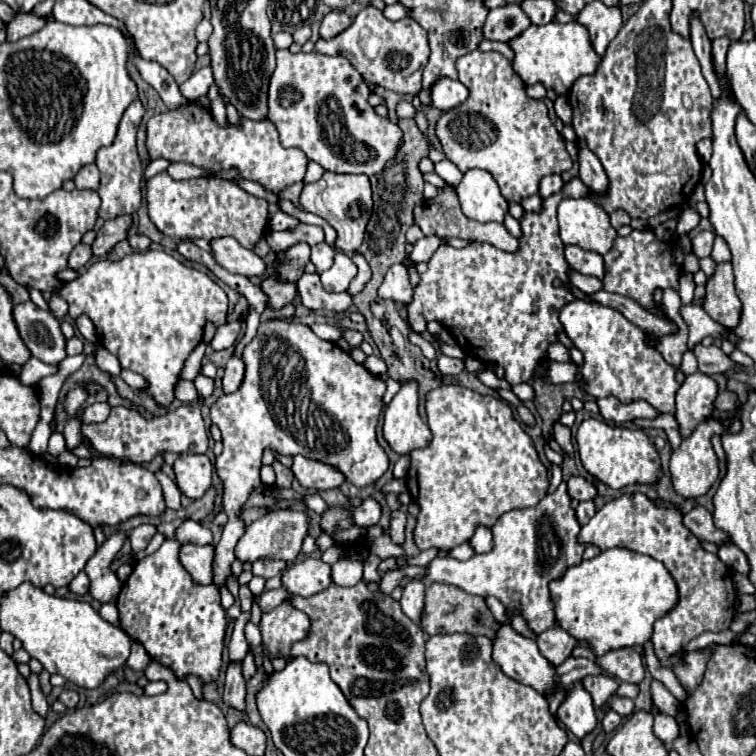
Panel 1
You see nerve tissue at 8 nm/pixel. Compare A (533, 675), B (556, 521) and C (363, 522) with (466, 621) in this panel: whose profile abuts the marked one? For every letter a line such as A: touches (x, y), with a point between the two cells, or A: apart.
A: touches (495, 631)
B: touches (457, 586)
C: apart

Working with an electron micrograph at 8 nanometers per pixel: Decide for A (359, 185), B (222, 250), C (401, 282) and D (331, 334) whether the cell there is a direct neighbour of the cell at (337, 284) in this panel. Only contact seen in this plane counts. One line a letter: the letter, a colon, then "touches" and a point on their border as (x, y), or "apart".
A: touches (345, 253)
B: apart
C: apart
D: apart

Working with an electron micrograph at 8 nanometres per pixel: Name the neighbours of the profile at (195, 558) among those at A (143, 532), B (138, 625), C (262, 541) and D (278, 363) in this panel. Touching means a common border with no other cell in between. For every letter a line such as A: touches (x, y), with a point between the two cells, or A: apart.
A: apart
B: touches (187, 570)
C: apart
D: touches (211, 565)

